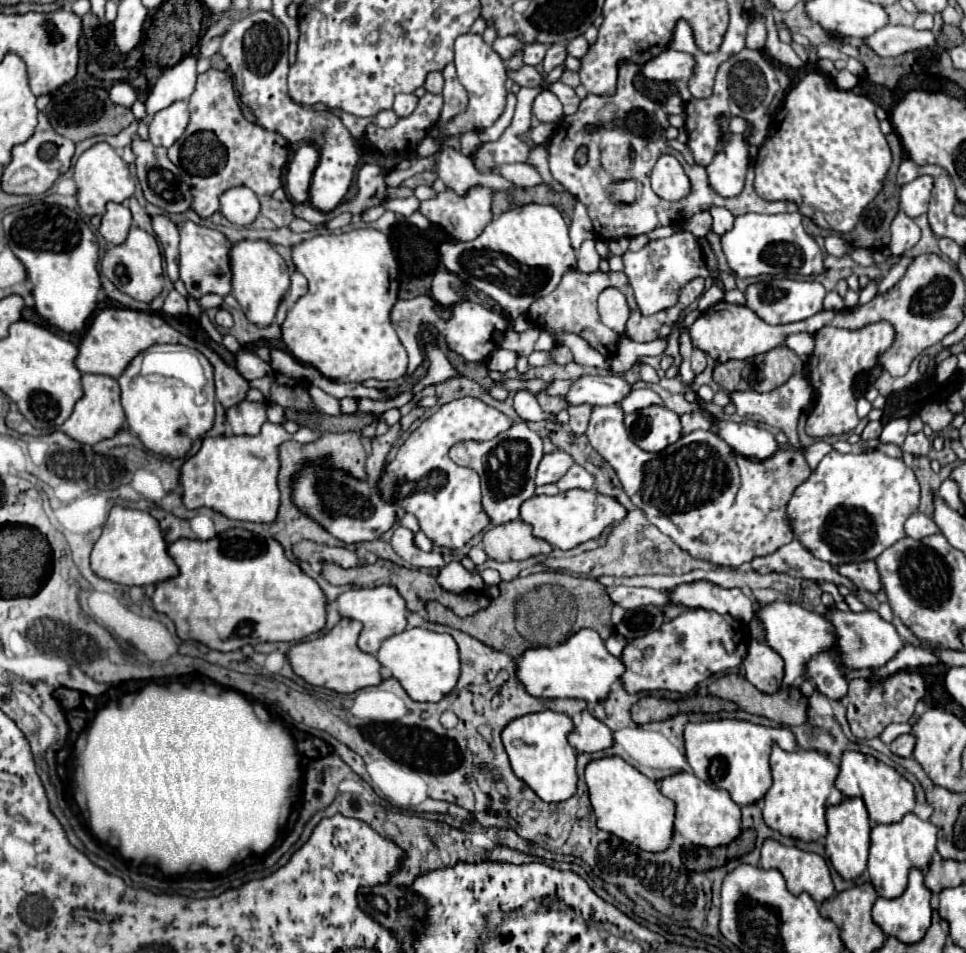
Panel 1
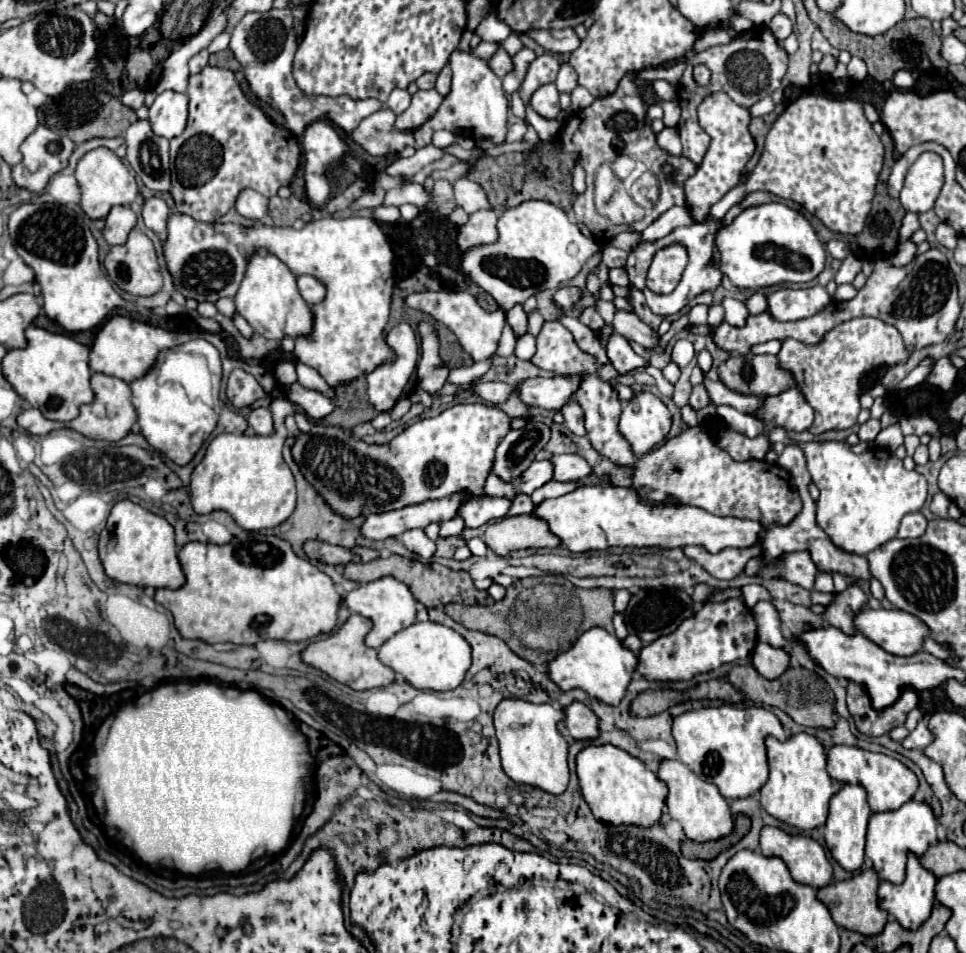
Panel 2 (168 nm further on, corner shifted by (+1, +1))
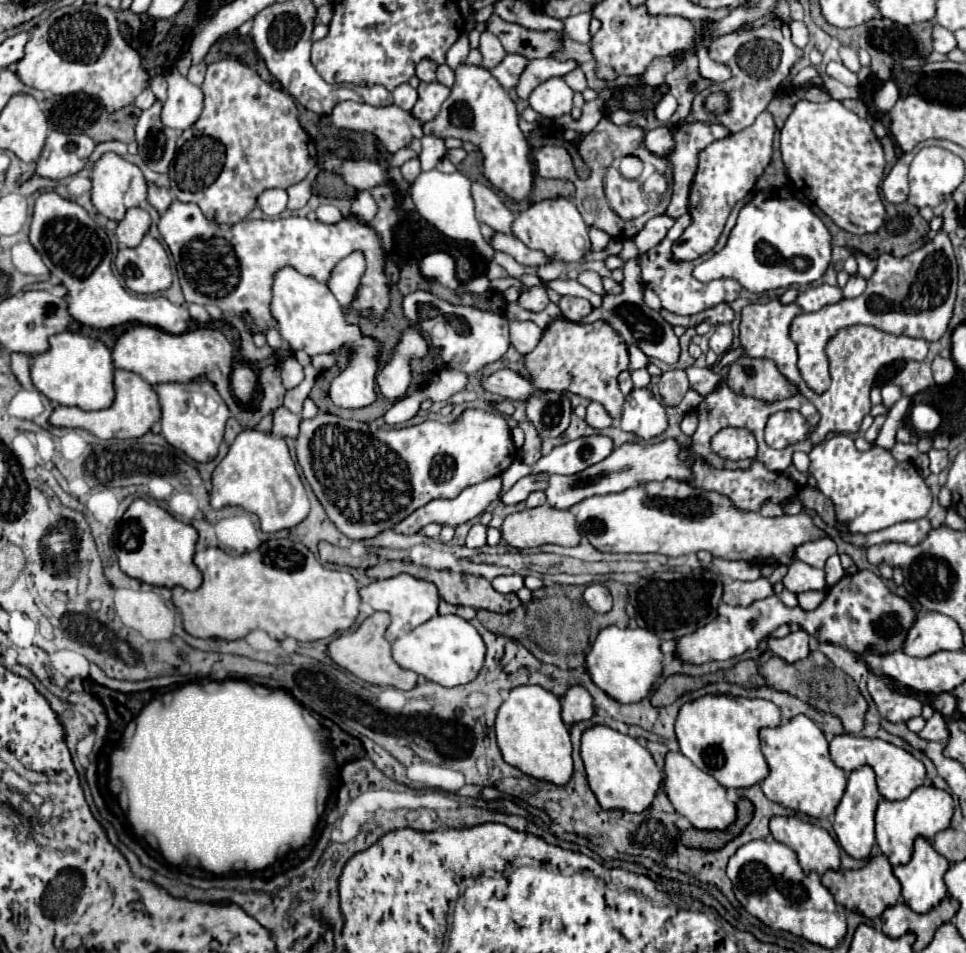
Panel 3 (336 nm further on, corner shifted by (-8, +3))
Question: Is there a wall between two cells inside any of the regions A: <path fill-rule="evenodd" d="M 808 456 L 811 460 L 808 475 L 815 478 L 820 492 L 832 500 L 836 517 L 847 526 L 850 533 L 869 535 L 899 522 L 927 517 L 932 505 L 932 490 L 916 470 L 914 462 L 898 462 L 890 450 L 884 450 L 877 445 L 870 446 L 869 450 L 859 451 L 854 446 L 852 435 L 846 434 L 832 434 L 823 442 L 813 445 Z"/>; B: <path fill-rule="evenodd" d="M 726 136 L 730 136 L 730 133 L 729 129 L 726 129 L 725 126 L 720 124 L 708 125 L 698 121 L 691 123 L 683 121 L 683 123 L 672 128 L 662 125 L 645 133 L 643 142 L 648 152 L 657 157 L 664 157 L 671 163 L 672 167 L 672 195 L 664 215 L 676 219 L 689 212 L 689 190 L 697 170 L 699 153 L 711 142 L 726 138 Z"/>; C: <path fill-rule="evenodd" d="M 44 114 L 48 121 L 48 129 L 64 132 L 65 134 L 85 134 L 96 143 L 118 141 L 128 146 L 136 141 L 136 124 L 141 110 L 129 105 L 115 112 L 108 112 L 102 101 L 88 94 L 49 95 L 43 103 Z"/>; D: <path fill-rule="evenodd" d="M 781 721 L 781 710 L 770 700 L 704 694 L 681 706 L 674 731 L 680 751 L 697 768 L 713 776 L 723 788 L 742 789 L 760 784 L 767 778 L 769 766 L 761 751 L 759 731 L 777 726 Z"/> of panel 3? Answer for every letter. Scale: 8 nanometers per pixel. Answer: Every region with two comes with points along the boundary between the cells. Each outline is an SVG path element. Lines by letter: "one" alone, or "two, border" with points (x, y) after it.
A: one
B: two, border (671, 128), (673, 144), (671, 149), (663, 156)
C: one
D: one

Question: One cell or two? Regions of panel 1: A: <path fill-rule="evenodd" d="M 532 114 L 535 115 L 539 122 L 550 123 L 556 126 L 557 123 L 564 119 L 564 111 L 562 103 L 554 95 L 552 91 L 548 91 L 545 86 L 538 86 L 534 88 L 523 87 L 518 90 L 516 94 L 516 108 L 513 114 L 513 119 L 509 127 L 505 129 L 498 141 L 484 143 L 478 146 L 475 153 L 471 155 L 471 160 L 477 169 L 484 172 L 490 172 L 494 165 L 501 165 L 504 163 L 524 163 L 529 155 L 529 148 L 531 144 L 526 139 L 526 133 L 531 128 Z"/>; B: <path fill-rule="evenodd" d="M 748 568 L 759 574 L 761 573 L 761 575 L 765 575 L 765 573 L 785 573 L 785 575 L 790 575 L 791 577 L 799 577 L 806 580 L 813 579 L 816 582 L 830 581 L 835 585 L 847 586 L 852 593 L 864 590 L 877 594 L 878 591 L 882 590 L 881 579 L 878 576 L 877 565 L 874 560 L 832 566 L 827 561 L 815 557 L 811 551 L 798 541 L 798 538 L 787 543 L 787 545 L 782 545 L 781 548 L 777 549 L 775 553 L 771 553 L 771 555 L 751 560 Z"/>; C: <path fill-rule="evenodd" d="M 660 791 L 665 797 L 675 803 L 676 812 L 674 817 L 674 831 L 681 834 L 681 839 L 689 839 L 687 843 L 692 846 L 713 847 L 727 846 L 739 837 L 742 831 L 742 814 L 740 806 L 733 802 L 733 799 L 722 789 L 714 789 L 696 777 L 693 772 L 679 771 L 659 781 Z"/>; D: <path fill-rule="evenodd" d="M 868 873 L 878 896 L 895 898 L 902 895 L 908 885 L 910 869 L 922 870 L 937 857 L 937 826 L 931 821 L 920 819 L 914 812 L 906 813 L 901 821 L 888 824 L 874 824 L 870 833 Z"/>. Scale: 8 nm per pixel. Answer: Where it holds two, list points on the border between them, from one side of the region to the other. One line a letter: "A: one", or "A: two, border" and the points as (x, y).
A: two, border (545, 89), (532, 101), (532, 113)
B: two, border (834, 566), (841, 575), (846, 577), (858, 589)
C: one
D: one

